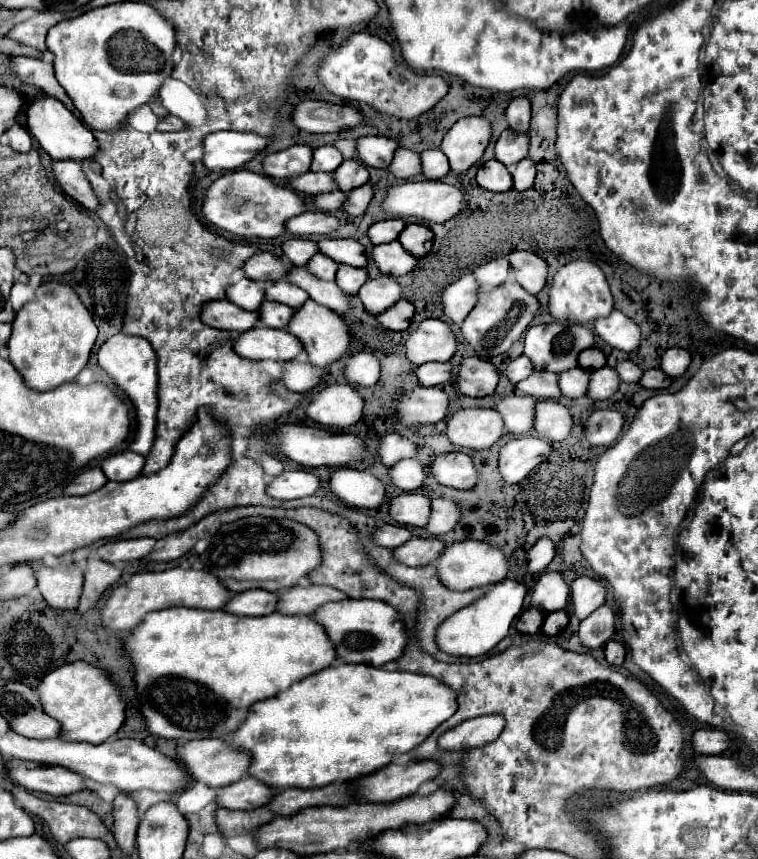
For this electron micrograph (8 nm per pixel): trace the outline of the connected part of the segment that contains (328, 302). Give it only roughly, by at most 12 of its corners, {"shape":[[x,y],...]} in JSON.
{"shape":[[293,267],[287,281],[313,301],[345,315],[349,295],[335,281],[321,281],[305,267]]}

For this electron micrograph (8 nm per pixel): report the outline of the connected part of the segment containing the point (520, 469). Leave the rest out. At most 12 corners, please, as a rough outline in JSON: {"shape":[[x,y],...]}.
{"shape":[[535,437],[501,447],[499,471],[519,483],[553,453]]}

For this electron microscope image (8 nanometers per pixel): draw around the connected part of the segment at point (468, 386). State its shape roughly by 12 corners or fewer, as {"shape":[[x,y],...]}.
{"shape":[[469,357],[459,371],[459,391],[469,397],[495,393],[499,371]]}

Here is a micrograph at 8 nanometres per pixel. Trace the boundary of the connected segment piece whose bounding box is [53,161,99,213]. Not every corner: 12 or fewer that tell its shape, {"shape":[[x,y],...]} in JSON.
{"shape":[[53,161],[57,183],[87,211],[99,199],[77,161]]}

